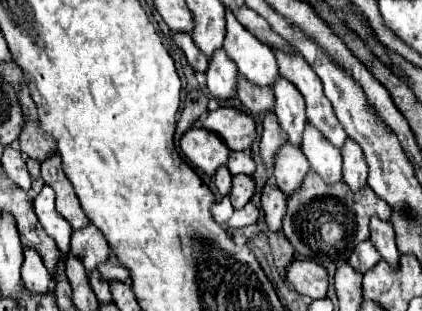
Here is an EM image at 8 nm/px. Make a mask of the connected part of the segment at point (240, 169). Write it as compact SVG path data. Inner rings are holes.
M229 152L229 162L227 168L233 176L237 174L253 174L255 172L255 162L247 152Z

